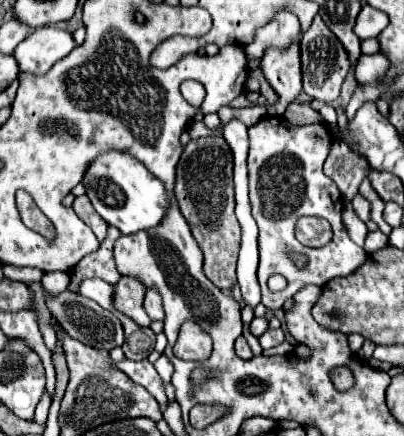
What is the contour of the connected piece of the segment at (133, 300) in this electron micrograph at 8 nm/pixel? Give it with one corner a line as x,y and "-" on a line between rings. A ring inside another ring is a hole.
121,276
121,280
113,286
113,308
135,320
139,326
149,326
151,320
143,310
143,298
145,284
141,284
137,278

